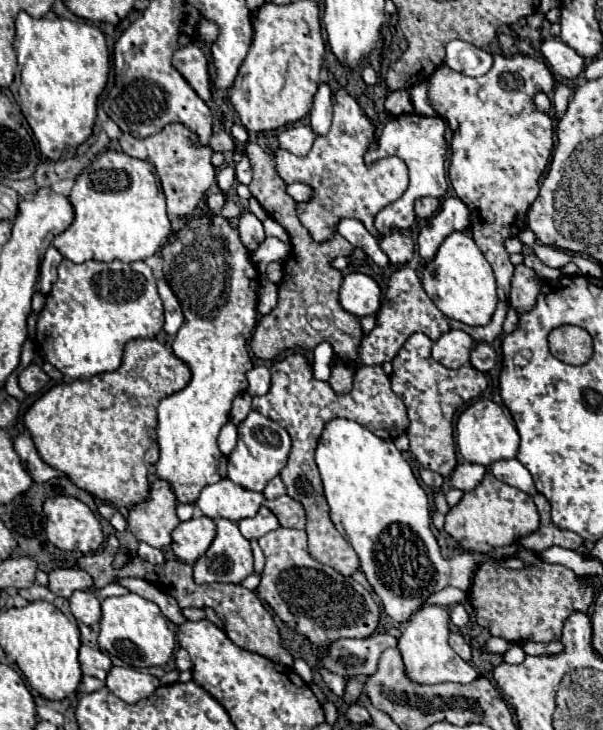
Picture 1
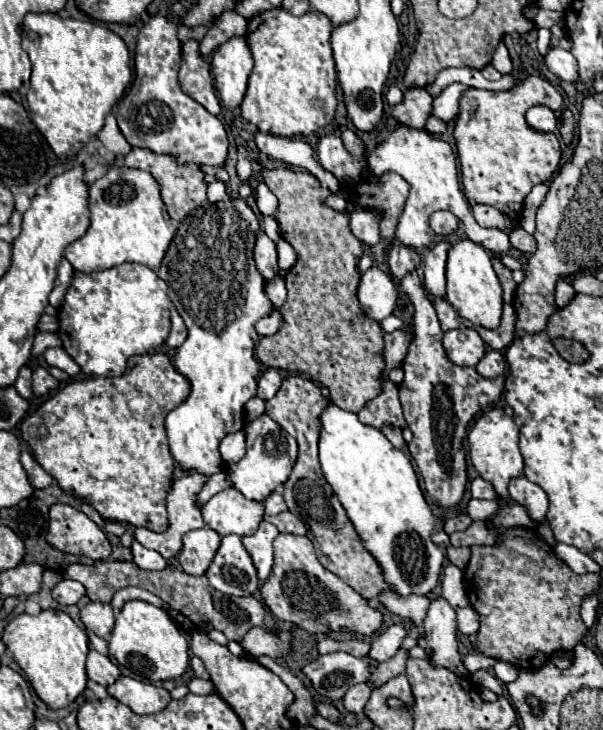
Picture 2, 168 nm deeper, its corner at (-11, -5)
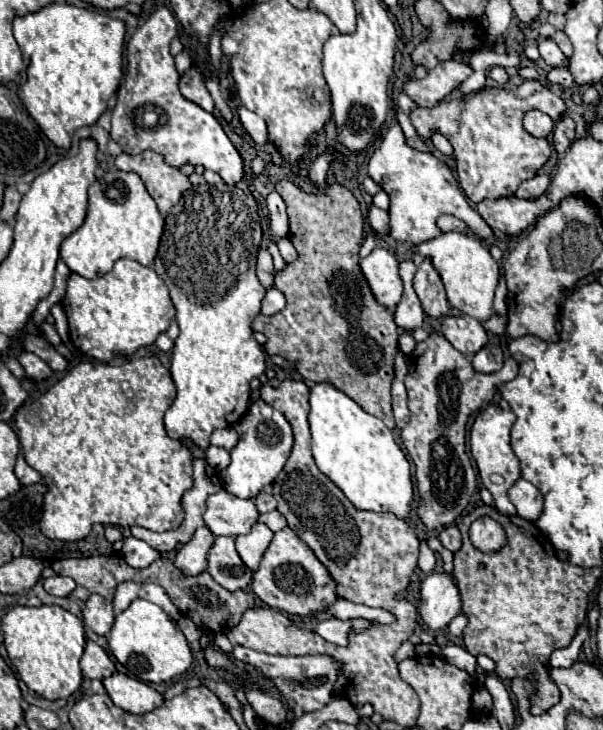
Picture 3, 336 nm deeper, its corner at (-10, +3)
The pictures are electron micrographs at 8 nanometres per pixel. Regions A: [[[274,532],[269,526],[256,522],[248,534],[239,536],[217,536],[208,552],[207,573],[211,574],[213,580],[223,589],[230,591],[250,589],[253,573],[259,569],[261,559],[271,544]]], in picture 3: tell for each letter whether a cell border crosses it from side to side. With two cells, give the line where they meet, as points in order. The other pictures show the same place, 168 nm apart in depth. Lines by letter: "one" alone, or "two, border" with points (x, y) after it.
A: two, border (235, 537), (236, 552), (253, 572)

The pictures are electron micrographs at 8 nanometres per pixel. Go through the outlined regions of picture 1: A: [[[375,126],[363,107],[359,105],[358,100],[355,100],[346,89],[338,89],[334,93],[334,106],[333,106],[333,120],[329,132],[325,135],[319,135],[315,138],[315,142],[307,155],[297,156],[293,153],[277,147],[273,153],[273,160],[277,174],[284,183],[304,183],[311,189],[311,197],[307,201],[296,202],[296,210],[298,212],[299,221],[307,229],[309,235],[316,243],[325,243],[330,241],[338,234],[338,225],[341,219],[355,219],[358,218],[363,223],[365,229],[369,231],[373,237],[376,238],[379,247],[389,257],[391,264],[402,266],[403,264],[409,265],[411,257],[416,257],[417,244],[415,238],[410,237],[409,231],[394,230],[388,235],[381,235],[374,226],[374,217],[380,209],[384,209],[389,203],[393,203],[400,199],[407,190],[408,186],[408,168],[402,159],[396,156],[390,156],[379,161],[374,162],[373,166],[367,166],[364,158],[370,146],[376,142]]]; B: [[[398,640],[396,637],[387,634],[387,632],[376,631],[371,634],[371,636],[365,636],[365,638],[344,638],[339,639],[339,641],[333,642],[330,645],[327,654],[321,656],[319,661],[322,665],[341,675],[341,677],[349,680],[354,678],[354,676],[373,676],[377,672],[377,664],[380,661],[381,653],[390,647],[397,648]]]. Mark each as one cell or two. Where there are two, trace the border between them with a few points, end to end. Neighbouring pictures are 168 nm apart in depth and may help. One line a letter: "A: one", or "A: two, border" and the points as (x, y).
A: one
B: one

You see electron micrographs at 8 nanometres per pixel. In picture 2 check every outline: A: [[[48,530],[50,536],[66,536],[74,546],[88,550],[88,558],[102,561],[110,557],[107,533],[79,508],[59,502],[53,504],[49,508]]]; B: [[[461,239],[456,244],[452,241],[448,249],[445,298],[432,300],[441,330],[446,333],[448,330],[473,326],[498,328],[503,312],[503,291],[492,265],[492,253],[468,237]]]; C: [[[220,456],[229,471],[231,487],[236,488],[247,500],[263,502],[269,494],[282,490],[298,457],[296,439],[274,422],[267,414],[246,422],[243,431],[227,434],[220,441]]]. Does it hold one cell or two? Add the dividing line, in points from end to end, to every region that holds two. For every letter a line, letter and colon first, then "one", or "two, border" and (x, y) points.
A: one
B: two, border (445, 298), (459, 315), (465, 317), (473, 325)
C: two, border (243, 431), (245, 453), (238, 461), (226, 468)

